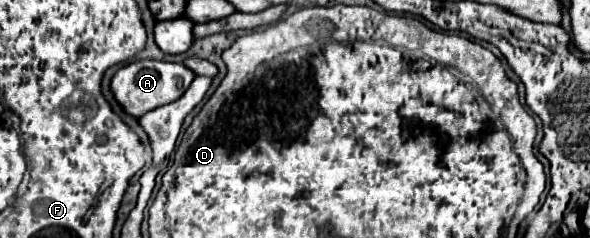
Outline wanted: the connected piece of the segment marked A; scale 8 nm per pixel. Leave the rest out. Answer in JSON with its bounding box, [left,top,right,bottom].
[112,61,194,117]

